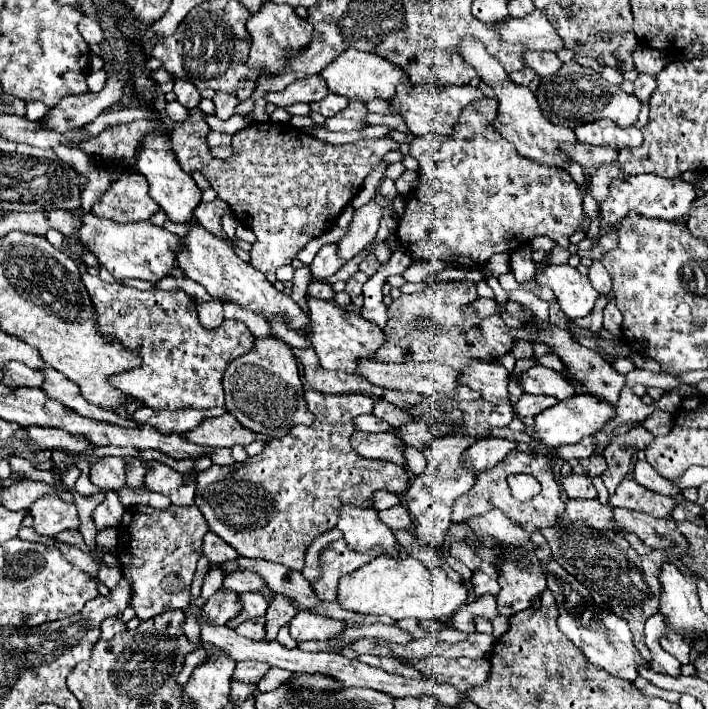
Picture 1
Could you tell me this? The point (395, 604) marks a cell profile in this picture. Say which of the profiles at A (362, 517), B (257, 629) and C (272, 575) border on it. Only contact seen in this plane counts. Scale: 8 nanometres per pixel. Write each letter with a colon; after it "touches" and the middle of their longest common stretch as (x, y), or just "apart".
A: touches (394, 557)
B: apart
C: touches (363, 613)

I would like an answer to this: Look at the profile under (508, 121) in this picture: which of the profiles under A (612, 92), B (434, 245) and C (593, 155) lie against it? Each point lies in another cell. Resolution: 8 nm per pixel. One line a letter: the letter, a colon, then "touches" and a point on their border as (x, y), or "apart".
A: touches (547, 117)
B: touches (513, 143)
C: touches (562, 151)

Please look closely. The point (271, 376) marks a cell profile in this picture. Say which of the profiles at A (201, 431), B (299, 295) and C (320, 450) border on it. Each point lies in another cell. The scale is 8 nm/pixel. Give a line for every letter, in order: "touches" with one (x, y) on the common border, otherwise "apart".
A: touches (240, 423)
B: apart
C: touches (299, 423)

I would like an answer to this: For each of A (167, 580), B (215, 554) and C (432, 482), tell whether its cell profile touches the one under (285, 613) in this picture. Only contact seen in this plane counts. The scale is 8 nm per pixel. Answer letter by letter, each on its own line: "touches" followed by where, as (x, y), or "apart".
A: apart
B: apart
C: apart

